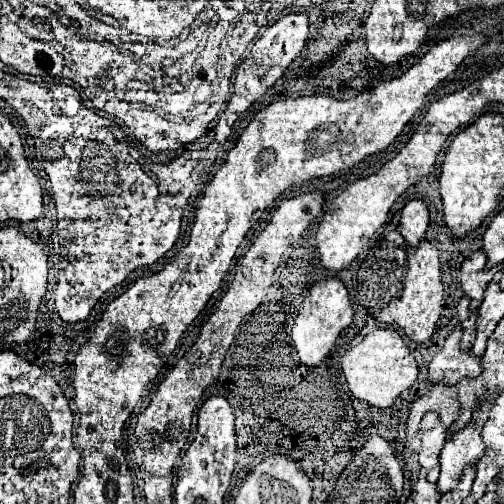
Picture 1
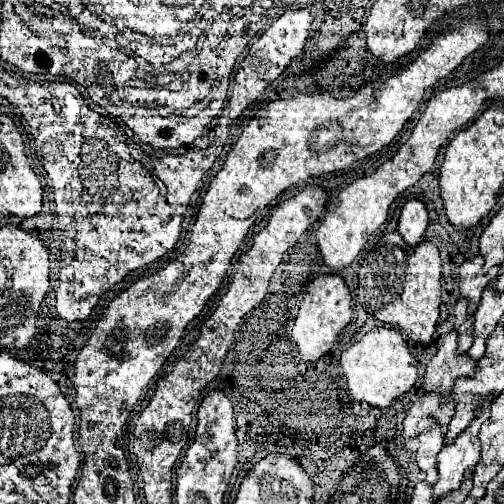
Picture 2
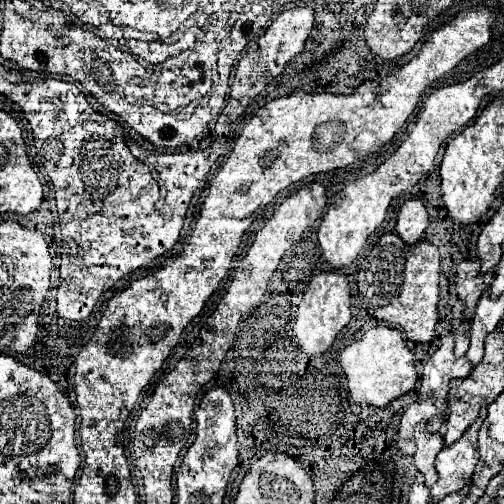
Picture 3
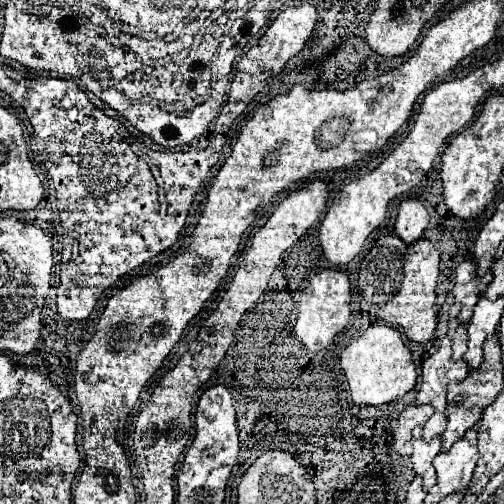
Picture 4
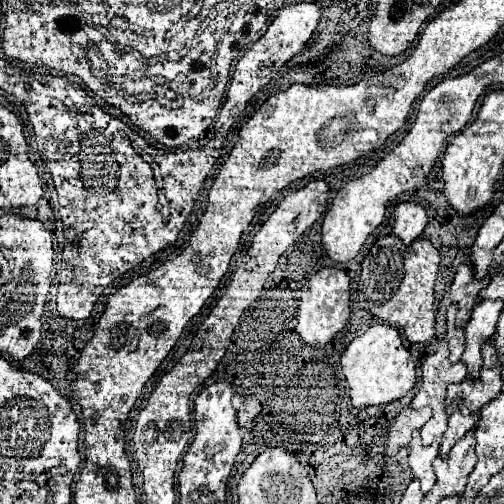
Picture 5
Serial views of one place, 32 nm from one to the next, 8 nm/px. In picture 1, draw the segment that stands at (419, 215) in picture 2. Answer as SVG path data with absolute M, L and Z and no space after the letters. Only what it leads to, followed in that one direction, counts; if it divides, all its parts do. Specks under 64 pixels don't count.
M410 200L402 208L398 232L404 236L404 240L412 246L418 246L428 228L428 208L422 200Z

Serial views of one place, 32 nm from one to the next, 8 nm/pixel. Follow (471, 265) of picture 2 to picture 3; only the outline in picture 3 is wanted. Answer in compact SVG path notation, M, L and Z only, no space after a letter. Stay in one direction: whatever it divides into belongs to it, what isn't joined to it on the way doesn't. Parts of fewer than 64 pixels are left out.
M464 260L458 266L458 282L456 282L458 288L456 288L456 292L458 292L458 298L466 304L466 308L464 308L466 320L472 318L476 302L482 296L482 292L490 286L492 278L494 278L492 270L486 274L480 274L480 262L478 260Z

